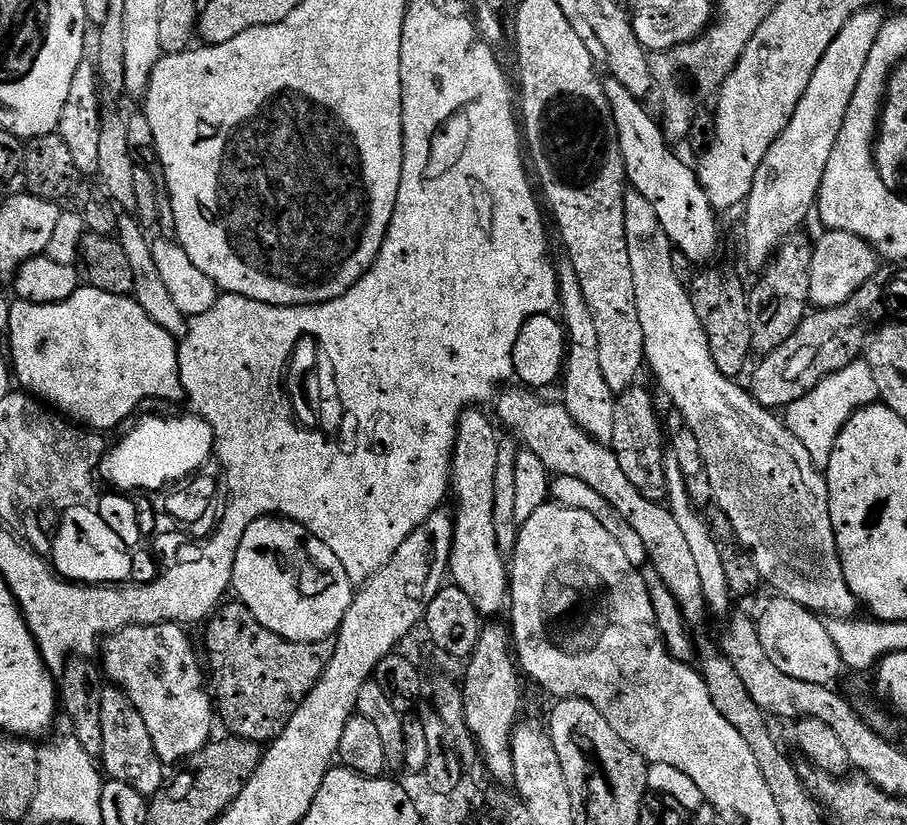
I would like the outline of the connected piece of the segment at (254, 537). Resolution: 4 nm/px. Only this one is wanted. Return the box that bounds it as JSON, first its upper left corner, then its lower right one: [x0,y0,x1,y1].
[232,516,354,642]

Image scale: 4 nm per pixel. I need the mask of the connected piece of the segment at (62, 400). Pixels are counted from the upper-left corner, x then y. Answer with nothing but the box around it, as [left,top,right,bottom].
[6,286,185,430]

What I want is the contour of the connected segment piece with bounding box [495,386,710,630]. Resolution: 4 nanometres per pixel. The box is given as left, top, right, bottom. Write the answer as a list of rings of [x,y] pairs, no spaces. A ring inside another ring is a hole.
[[[508,386],[499,393],[495,401],[496,412],[500,415],[499,423],[509,428],[511,435],[523,444],[529,452],[538,454],[542,466],[553,477],[565,476],[578,478],[578,482],[586,482],[590,490],[602,494],[606,502],[632,527],[634,534],[642,538],[646,545],[648,564],[658,570],[658,578],[666,582],[670,594],[674,594],[674,602],[682,610],[682,618],[689,629],[697,630],[710,620],[710,609],[706,602],[706,594],[702,594],[702,581],[698,575],[696,560],[692,557],[690,545],[682,534],[674,514],[663,503],[646,498],[638,491],[634,482],[626,478],[622,465],[615,452],[607,444],[590,438],[582,426],[570,418],[563,403],[547,404],[539,400],[535,391],[524,386]],[[500,400],[500,401],[499,401]]]

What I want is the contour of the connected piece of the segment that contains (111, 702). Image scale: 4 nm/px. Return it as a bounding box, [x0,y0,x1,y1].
[99,686,166,798]

